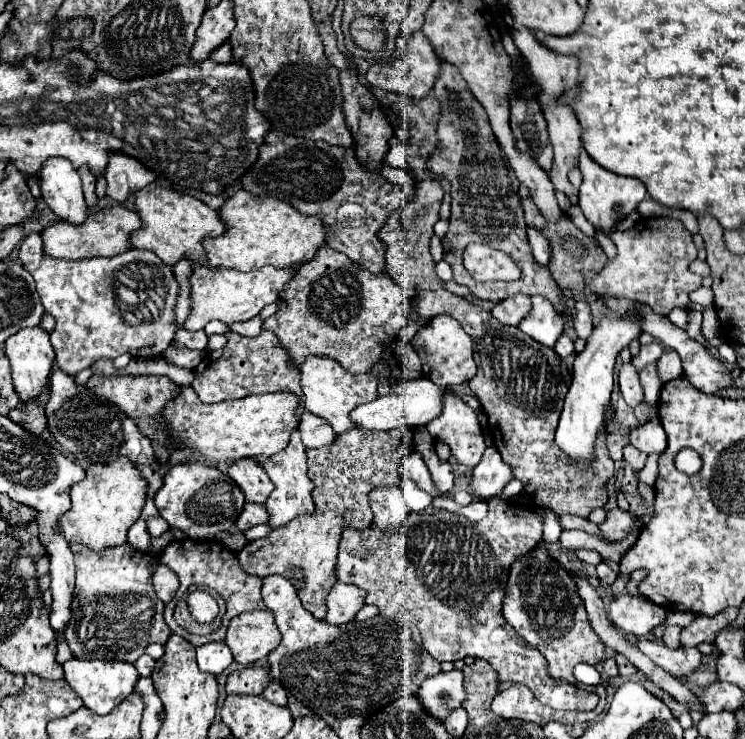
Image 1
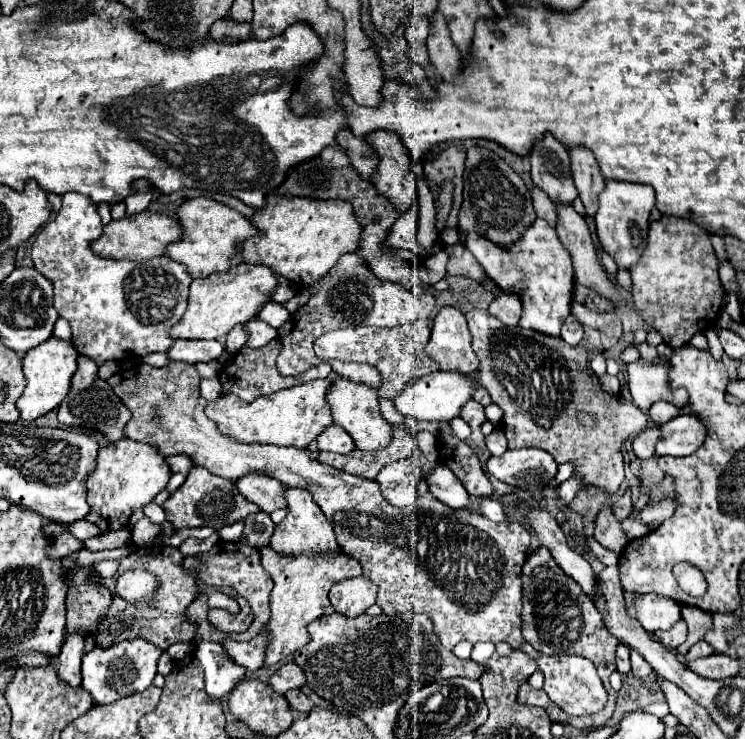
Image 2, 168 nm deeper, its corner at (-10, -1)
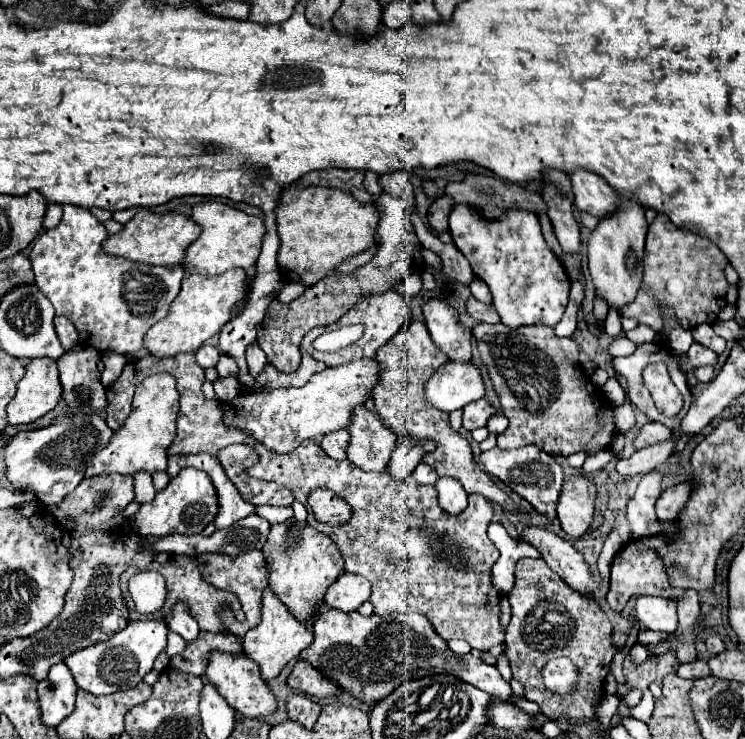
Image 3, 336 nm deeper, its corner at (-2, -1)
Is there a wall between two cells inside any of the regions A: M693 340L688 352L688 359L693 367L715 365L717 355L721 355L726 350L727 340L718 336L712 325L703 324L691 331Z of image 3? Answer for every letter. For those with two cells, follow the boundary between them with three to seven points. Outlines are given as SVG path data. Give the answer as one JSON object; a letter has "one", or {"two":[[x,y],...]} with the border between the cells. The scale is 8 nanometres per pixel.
{"A":{"two":[[695,341],[710,348],[716,355]]}}

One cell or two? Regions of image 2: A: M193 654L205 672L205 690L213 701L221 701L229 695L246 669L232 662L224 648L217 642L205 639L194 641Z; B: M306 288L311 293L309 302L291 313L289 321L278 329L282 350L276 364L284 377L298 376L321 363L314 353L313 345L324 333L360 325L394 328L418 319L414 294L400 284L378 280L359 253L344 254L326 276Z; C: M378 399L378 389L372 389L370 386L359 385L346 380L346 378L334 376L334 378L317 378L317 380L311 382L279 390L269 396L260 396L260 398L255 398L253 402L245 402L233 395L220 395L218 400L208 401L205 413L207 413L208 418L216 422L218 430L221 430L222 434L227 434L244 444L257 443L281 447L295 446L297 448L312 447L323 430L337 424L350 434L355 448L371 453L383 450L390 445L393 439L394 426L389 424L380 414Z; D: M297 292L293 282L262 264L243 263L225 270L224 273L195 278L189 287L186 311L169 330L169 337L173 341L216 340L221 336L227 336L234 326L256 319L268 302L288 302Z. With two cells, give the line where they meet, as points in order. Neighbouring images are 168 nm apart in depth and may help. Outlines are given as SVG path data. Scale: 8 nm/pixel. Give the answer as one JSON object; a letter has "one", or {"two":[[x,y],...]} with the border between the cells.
{"A":"one","B":"one","C":{"two":[[333,378],[327,391],[326,399],[334,423]]},"D":{"two":[[274,272],[273,275],[277,284],[269,298],[271,300]]}}

